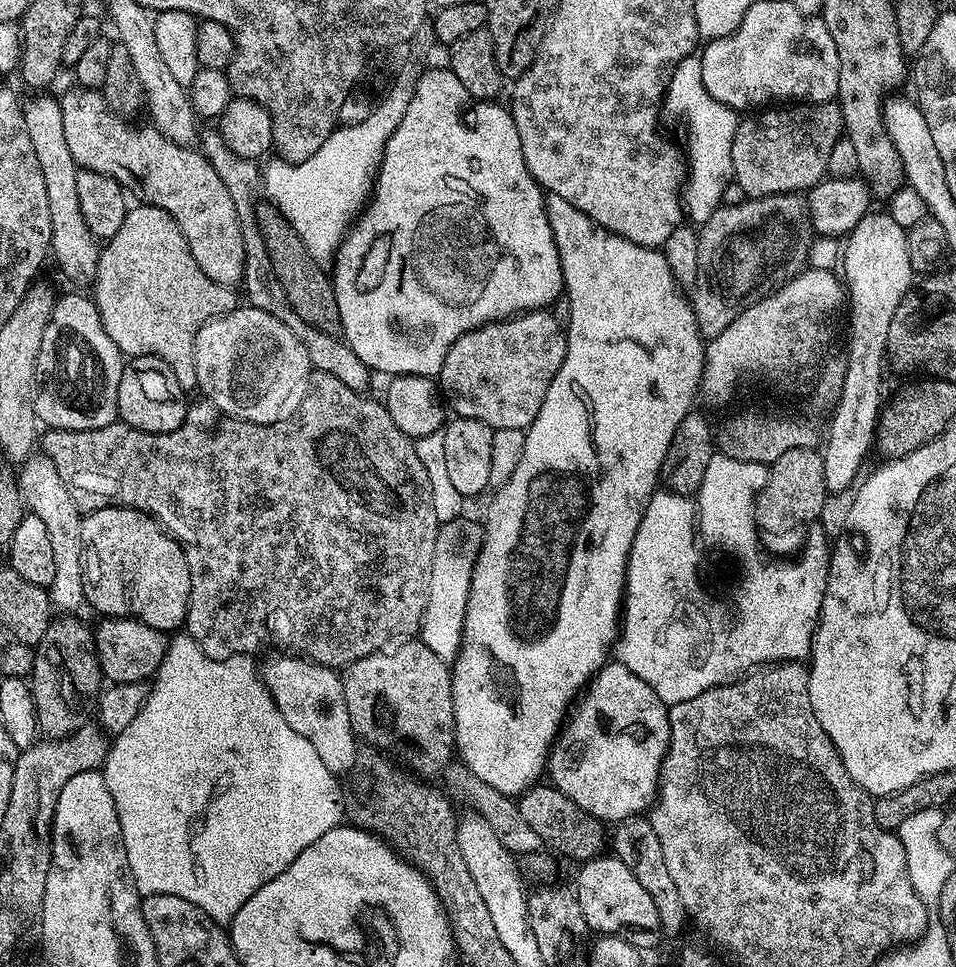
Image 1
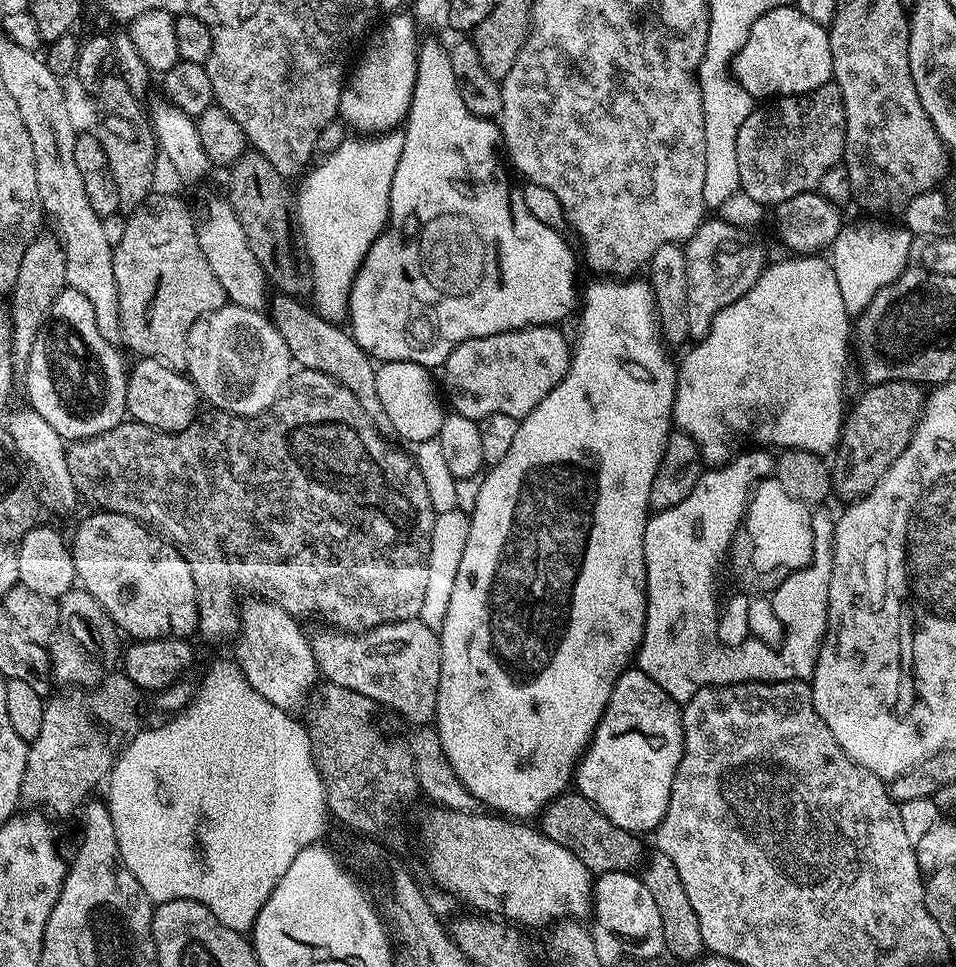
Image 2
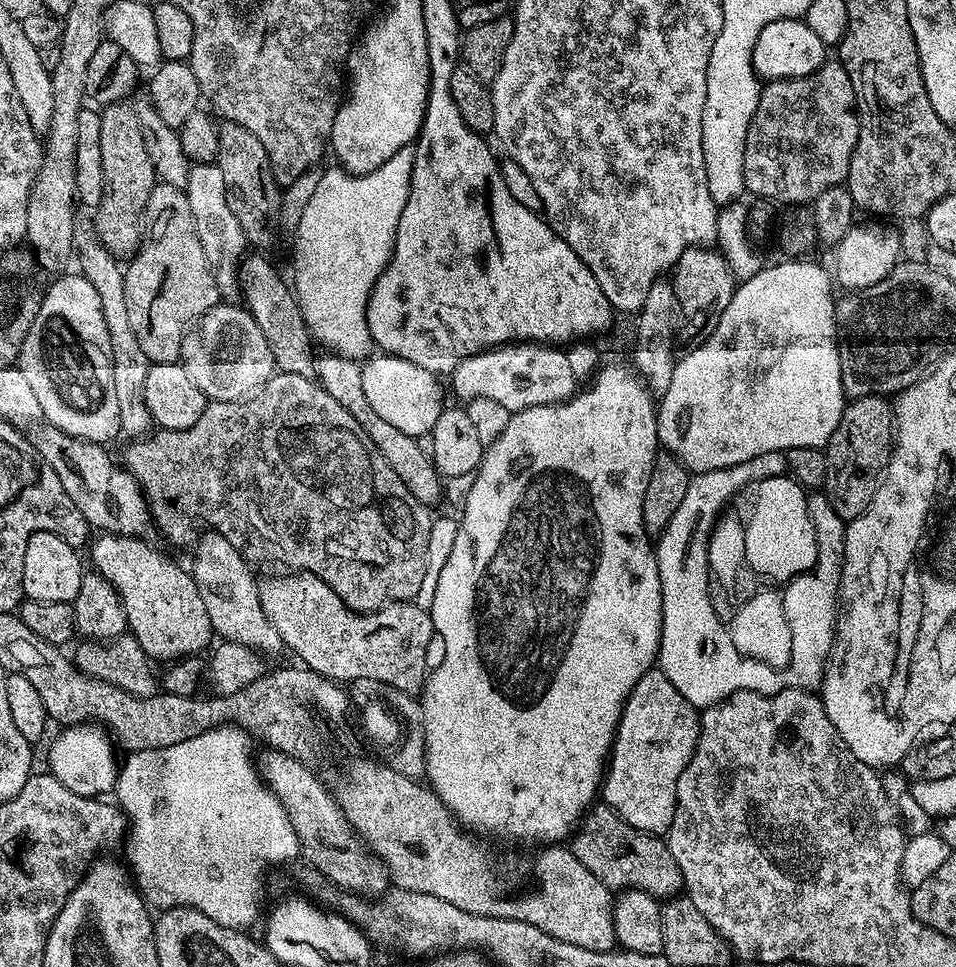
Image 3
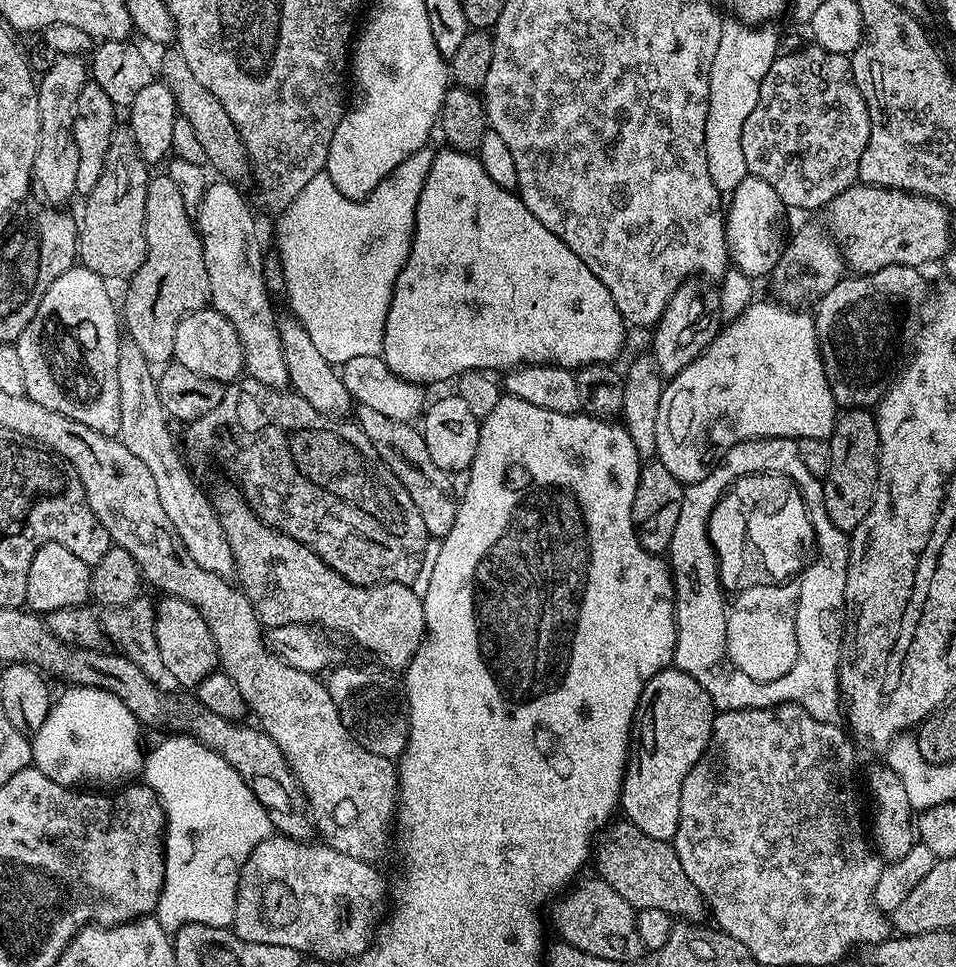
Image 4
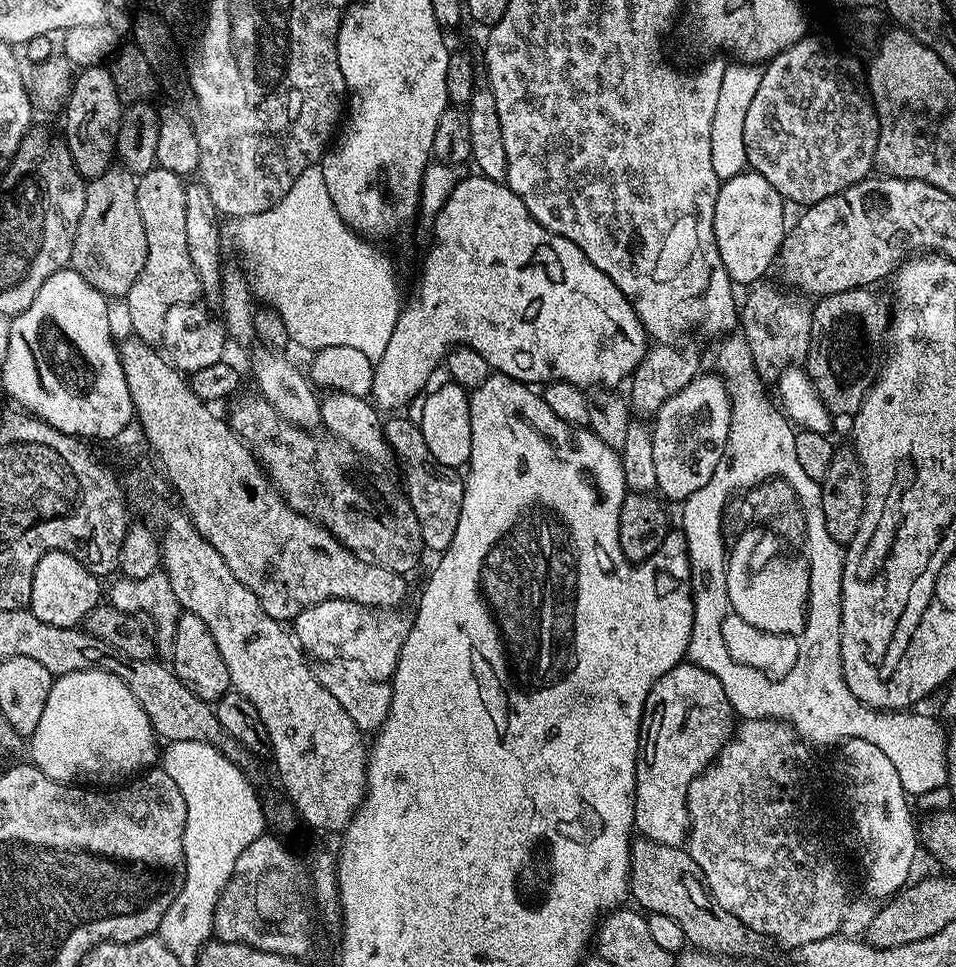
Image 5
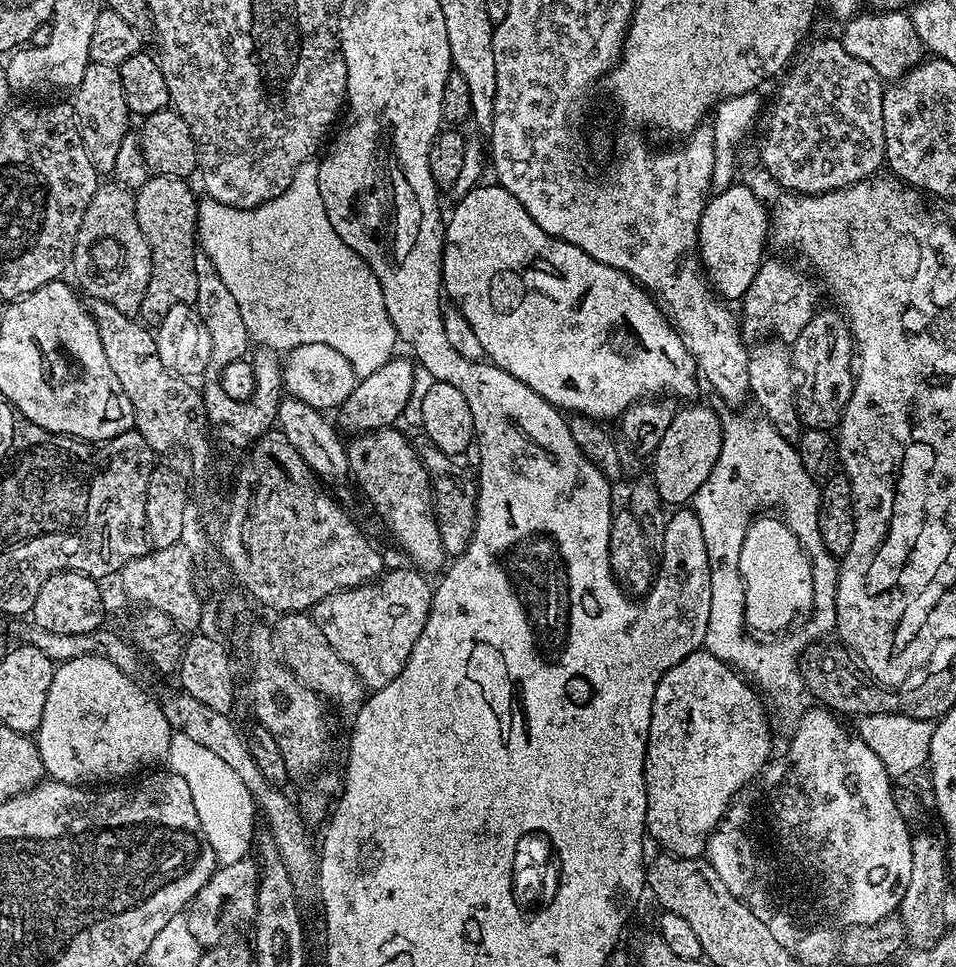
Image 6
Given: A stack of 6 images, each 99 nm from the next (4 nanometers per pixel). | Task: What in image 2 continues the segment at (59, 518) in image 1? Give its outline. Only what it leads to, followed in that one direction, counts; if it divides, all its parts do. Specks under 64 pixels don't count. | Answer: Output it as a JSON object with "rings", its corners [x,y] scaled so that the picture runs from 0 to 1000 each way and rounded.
{"rings":[[[32,420],[24,421],[18,426],[9,425],[8,435],[6,435],[10,453],[15,453],[20,475],[26,481],[29,479],[38,487],[38,496],[42,499],[41,520],[47,521],[54,529],[71,529],[79,521],[82,501],[71,484],[69,456],[61,449],[61,445],[56,445],[56,441],[52,441],[52,436],[48,436],[48,432],[44,432],[44,428],[37,426]]]}

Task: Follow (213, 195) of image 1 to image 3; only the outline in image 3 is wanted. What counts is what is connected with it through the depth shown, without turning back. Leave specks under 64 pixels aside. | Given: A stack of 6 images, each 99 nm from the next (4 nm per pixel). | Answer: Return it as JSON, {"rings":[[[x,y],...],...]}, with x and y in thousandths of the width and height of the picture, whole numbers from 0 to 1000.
{"rings":[[[259,263],[252,268],[250,276],[250,296],[253,303],[254,313],[259,324],[270,333],[274,345],[278,350],[278,358],[282,358],[282,366],[287,370],[290,382],[303,387],[316,387],[326,389],[328,385],[328,363],[326,364],[327,349],[324,346],[322,336],[318,333],[318,326],[314,314],[310,310],[310,303],[295,286],[289,282],[289,277],[279,269],[276,263]]]}

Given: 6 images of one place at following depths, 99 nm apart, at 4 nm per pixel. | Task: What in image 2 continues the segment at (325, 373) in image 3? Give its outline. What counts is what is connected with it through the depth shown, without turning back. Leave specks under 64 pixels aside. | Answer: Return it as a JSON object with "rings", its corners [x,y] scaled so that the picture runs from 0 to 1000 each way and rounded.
{"rings":[[[289,304],[282,310],[282,330],[289,340],[299,350],[299,358],[303,362],[306,373],[314,381],[323,381],[341,386],[345,391],[353,393],[370,412],[374,412],[374,420],[387,432],[389,440],[401,449],[409,452],[411,450],[408,432],[400,422],[400,415],[395,412],[392,399],[394,377],[388,368],[374,358],[374,354],[368,347],[367,342],[356,340],[355,334],[338,331],[334,323],[327,321],[321,313],[315,312],[311,307]]]}

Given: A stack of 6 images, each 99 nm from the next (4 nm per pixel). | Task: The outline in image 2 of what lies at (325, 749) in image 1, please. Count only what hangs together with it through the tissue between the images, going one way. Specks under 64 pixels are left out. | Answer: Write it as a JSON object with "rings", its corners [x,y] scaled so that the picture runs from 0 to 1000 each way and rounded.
{"rings":[[[259,618],[250,630],[249,657],[245,662],[245,683],[251,688],[251,696],[259,702],[262,709],[266,709],[266,714],[270,714],[270,718],[274,718],[274,722],[278,722],[278,726],[302,738],[313,737],[313,732],[323,727],[333,707],[326,664],[321,657],[318,659],[314,645],[315,642],[295,631],[295,627],[283,625],[281,620]]]}

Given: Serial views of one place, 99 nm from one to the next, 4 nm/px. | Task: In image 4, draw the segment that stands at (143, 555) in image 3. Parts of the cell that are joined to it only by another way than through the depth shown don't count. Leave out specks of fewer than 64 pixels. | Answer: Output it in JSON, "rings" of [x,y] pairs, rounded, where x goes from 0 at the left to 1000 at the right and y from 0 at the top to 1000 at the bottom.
{"rings":[[[172,616],[168,622],[168,625],[162,626],[165,676],[169,676],[169,686],[174,693],[178,693],[189,713],[204,713],[211,705],[211,701],[228,691],[226,665],[220,656],[220,647],[215,647],[211,635],[207,635],[207,631],[199,627],[199,623],[181,616]]]}

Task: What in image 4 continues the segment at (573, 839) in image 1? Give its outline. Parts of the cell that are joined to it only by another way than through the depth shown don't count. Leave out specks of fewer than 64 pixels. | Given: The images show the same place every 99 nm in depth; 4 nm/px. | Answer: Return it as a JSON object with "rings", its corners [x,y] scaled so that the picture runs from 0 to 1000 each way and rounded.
{"rings":[[[656,846],[637,851],[627,861],[621,874],[621,893],[622,889],[622,905],[642,916],[642,920],[646,920],[646,925],[651,925],[661,939],[697,941],[697,945],[711,953],[732,953],[737,950],[736,927],[726,912],[718,908],[718,900],[713,900],[713,891],[709,891],[706,876],[698,869],[672,862],[672,858],[667,858],[667,854],[660,852]]]}

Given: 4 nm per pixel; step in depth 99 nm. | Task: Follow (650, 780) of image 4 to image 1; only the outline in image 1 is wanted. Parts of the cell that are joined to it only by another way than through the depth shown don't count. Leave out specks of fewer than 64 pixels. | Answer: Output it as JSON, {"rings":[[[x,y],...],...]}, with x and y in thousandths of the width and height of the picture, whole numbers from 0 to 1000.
{"rings":[[[647,685],[633,687],[615,704],[613,715],[601,725],[600,735],[593,741],[573,779],[571,798],[574,804],[577,801],[577,814],[588,817],[596,829],[629,850],[647,850],[677,841],[686,826],[690,793],[701,767],[699,734],[700,729],[694,728],[688,718],[684,718],[684,714],[680,714],[680,709],[676,709],[667,697],[655,693],[655,689]]]}

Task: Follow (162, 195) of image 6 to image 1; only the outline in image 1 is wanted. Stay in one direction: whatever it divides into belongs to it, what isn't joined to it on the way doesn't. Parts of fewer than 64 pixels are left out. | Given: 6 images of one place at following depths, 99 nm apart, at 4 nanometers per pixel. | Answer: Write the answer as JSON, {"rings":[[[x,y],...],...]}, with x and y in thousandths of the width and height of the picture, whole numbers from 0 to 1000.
{"rings":[[[150,209],[143,212],[143,215],[142,212],[135,214],[123,242],[119,242],[119,246],[115,246],[105,256],[98,291],[100,320],[111,345],[115,345],[115,354],[123,358],[126,365],[134,370],[164,368],[173,372],[178,383],[182,383],[189,399],[194,403],[201,403],[205,401],[203,350],[217,331],[244,323],[249,317],[249,306],[244,299],[211,283],[211,275],[203,271],[190,238],[186,238],[182,225],[174,216]]]}

